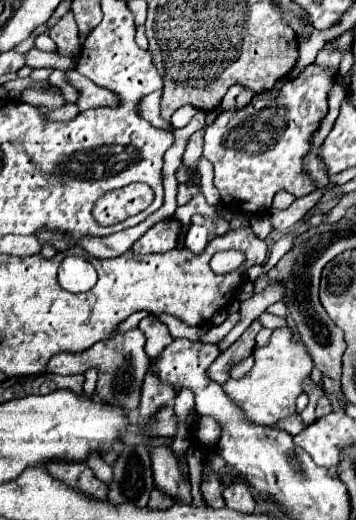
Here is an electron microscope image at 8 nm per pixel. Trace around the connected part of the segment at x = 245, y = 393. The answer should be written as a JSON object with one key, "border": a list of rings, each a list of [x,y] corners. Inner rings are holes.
{"border":[[[278,328],[272,332],[264,348],[254,348],[254,360],[256,362],[246,376],[226,380],[222,390],[232,398],[232,402],[236,402],[236,406],[240,406],[252,424],[272,426],[296,410],[296,396],[302,392],[304,378],[308,378],[312,372],[312,358],[308,356],[304,344],[294,340],[288,328]],[[250,404],[254,404],[254,408]]]}

